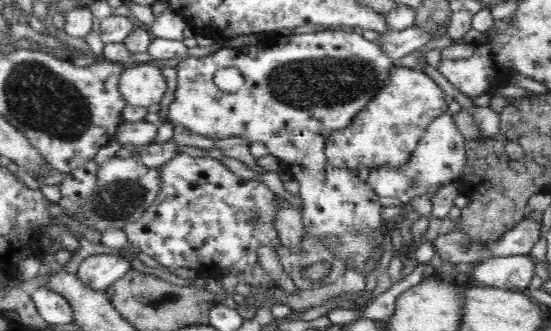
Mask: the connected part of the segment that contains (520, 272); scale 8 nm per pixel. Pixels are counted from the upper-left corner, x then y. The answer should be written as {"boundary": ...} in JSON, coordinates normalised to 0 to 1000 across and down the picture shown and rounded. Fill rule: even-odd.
{"boundary":[[[958,770],[904,773],[868,798],[848,843],[873,867],[955,879],[969,813],[969,795]]]}

